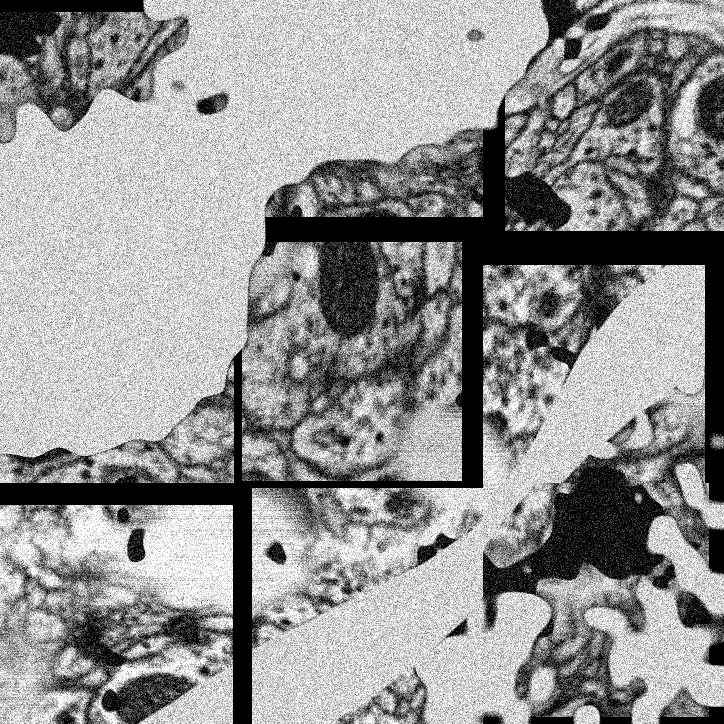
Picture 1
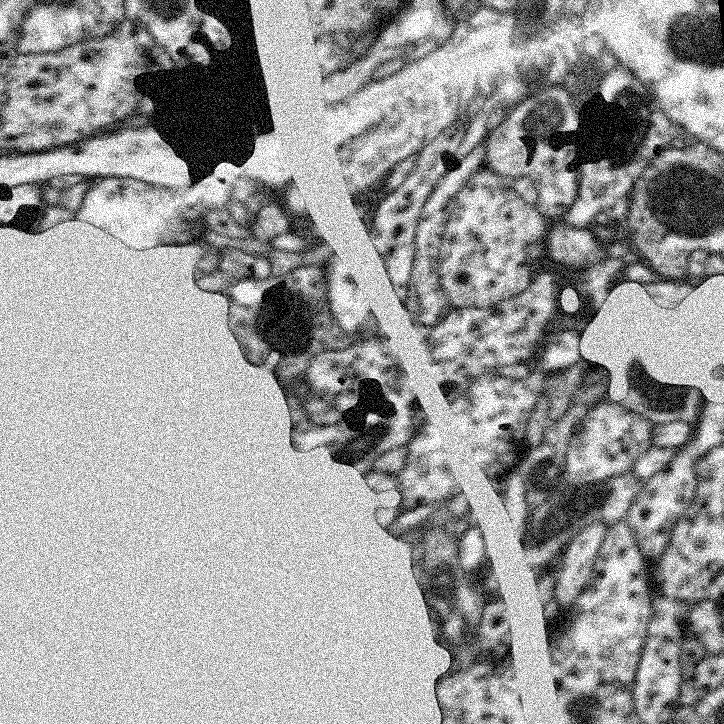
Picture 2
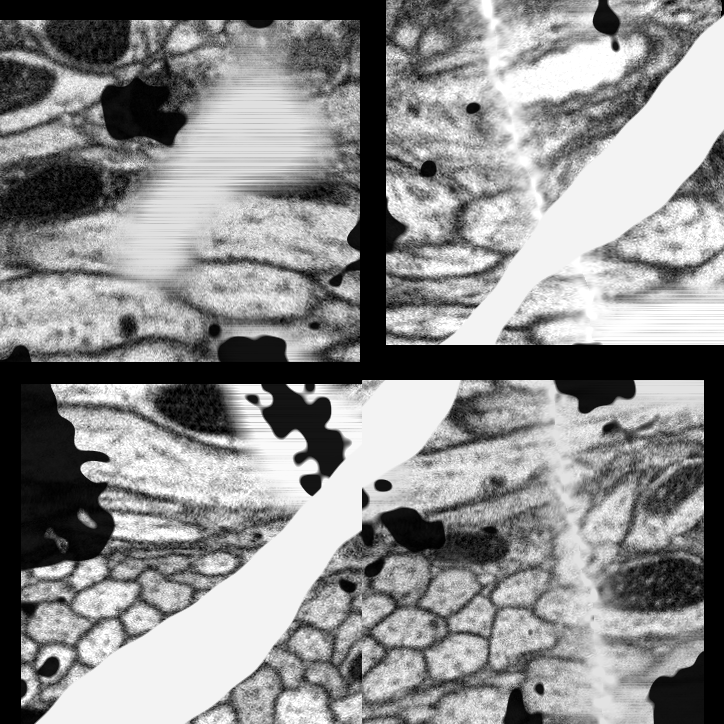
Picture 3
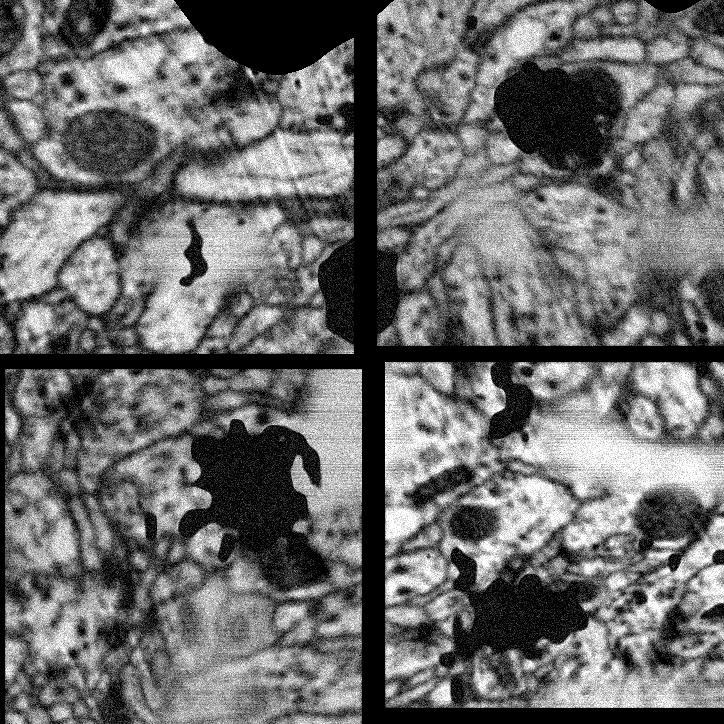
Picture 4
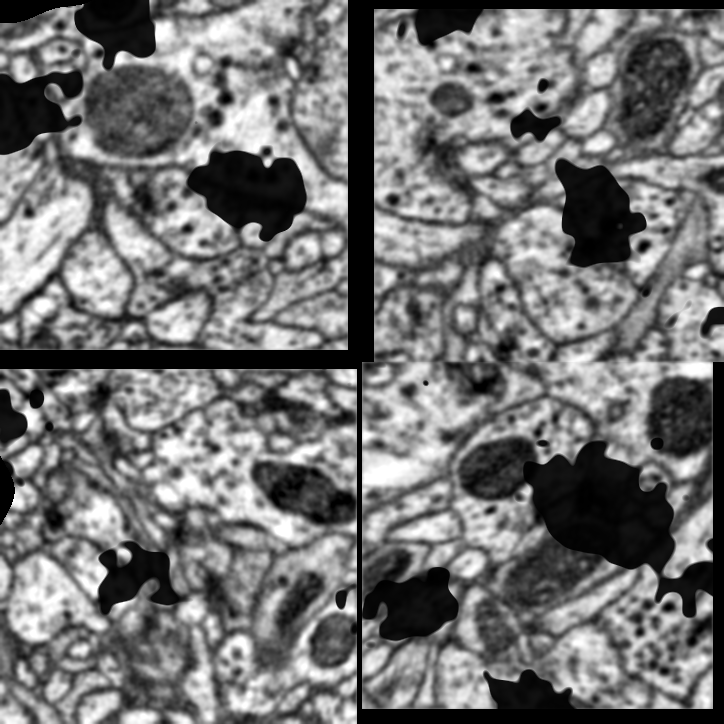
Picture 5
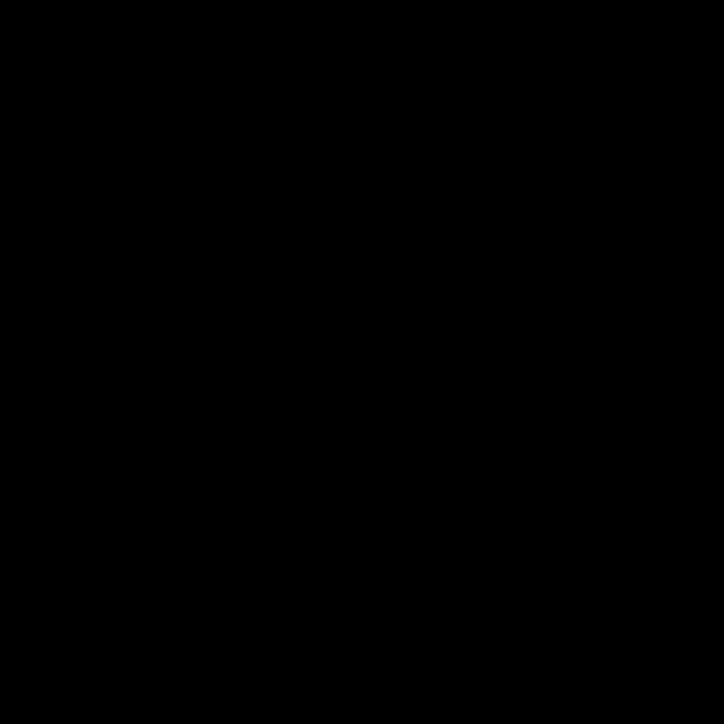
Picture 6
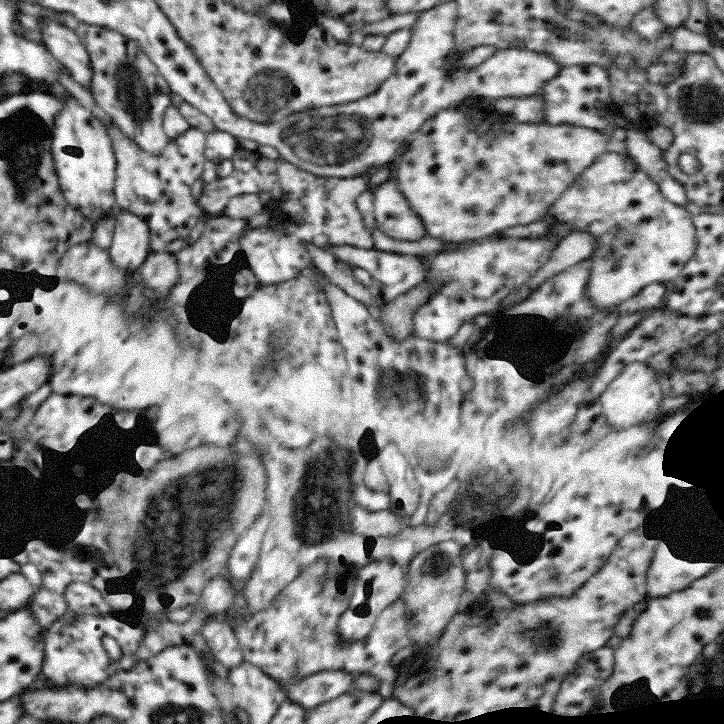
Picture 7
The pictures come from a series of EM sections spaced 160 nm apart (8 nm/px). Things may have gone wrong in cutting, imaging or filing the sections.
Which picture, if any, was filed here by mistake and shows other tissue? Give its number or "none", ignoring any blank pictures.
3

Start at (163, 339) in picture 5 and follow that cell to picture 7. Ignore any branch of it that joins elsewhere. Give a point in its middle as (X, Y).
(130, 245)

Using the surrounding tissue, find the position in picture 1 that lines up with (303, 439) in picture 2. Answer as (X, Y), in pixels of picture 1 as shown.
(375, 452)

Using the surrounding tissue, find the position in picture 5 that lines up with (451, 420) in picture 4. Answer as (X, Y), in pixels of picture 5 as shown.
(463, 364)

